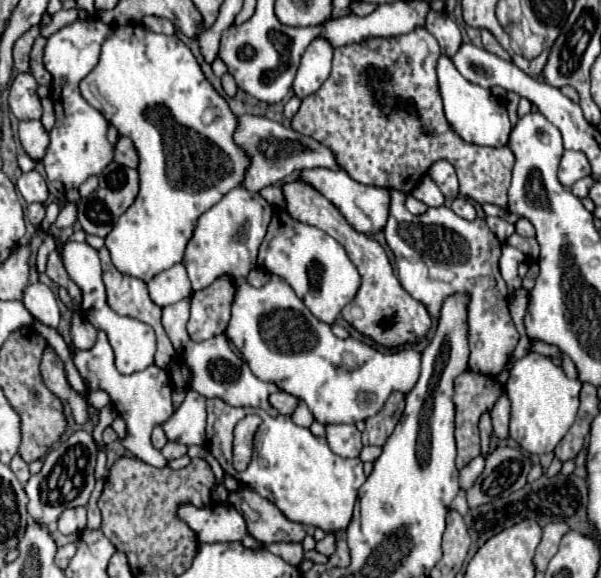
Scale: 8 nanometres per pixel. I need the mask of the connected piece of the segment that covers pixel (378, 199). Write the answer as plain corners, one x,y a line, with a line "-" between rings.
304,169
304,171
300,171
298,181
308,183
318,193
322,193
328,201
332,201
356,231
372,235
372,233
384,229
386,219
388,219
388,207
390,207
388,189
362,185
362,183
354,181
346,171
332,171
332,169

